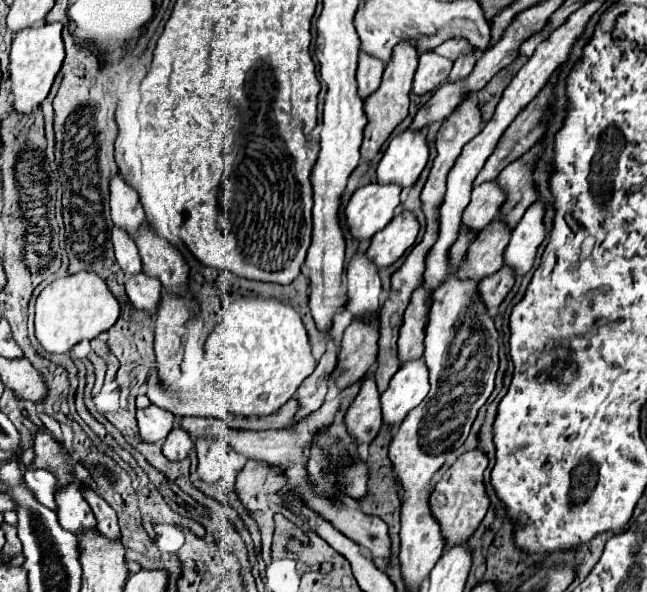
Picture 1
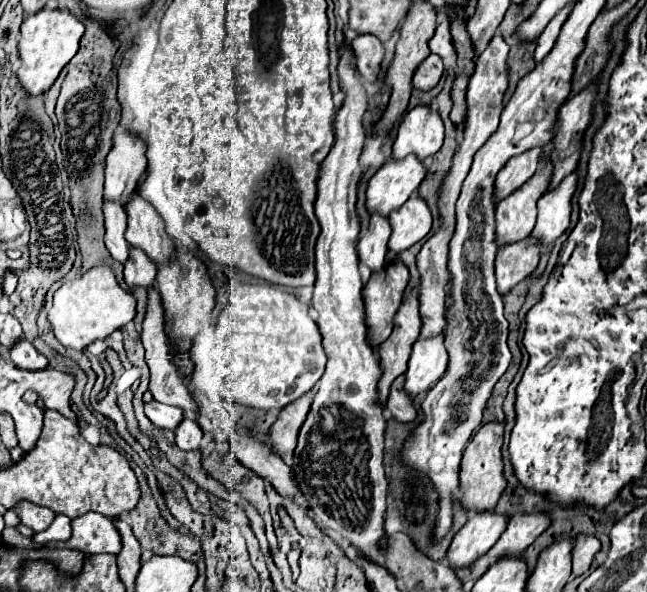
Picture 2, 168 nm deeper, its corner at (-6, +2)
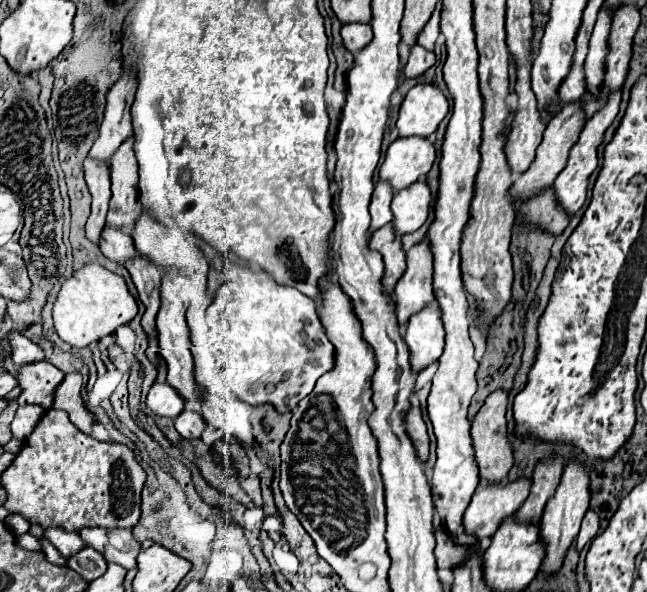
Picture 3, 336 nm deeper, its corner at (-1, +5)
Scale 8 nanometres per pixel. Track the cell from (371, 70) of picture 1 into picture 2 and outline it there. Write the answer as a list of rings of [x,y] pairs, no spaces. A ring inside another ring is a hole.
[[[359,35],[353,41],[353,51],[357,59],[357,71],[367,83],[375,83],[381,75],[381,61],[385,57],[383,43],[373,35]]]

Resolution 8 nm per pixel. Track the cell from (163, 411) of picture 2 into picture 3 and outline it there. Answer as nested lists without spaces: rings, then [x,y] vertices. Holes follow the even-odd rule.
[[[156,382],[148,396],[146,396],[146,406],[150,412],[156,416],[166,416],[166,418],[176,418],[184,410],[184,400],[182,396],[168,384]]]

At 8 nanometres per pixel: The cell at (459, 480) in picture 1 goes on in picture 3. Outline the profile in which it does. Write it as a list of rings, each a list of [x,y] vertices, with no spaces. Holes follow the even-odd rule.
[[[502,390],[492,392],[472,420],[470,436],[472,436],[472,446],[474,446],[474,460],[476,460],[478,470],[480,470],[480,480],[484,480],[488,484],[502,482],[502,478],[506,478],[508,470],[514,464],[512,448],[510,448],[508,438],[506,438],[506,402],[508,402],[506,392],[502,392]]]

